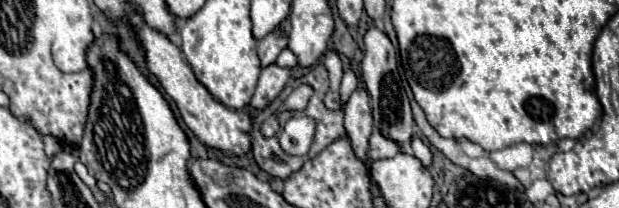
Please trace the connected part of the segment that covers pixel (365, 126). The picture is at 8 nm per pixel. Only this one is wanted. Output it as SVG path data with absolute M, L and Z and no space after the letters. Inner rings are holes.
M356 89L344 109L344 129L352 141L354 153L370 167L366 157L368 137L372 133L372 111L370 111L369 95L367 91Z

